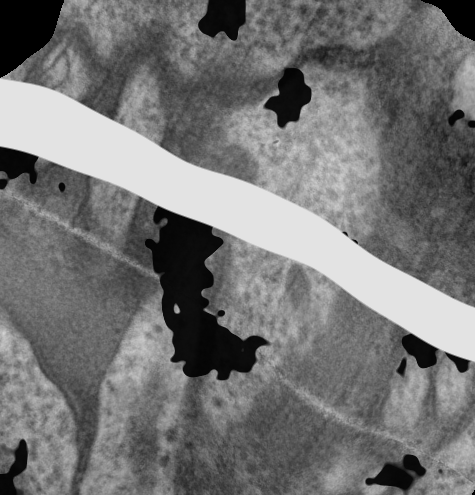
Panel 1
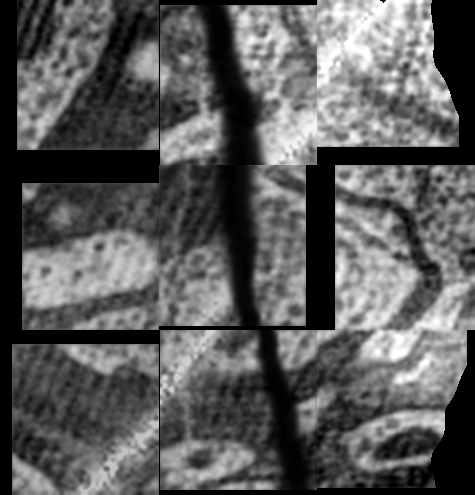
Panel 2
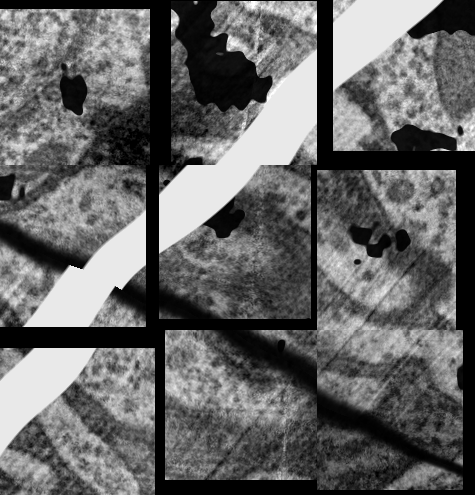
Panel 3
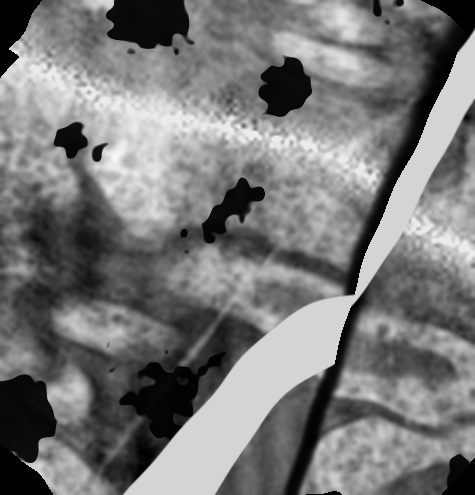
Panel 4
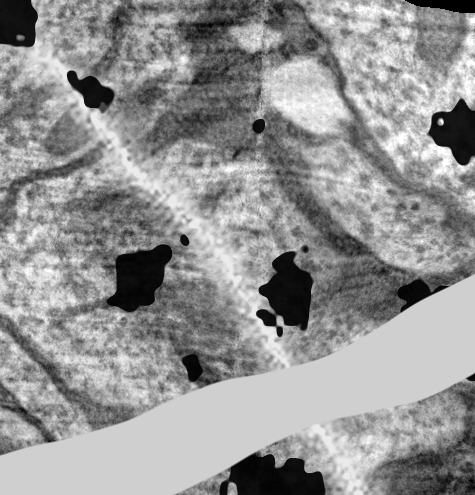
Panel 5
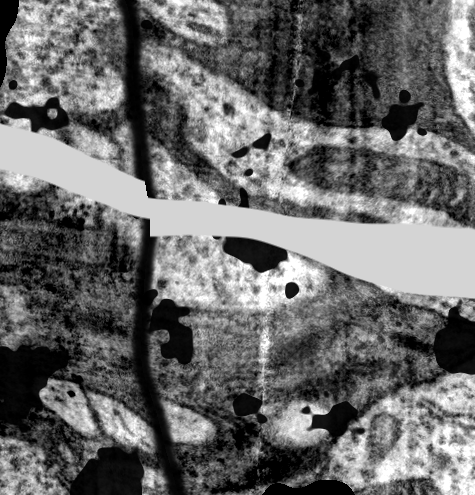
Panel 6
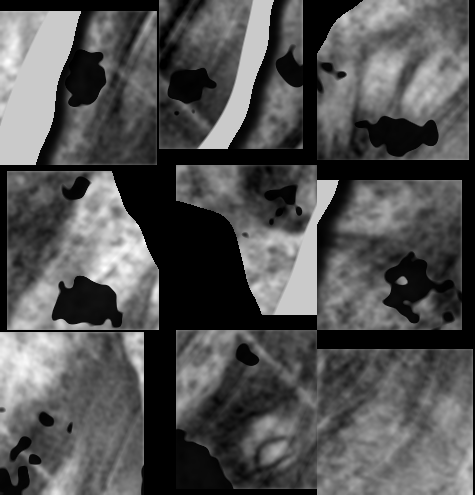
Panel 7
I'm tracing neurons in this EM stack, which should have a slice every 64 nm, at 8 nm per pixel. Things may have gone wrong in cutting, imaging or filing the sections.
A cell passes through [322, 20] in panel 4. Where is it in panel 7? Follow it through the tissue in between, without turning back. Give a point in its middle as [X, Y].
[380, 69]

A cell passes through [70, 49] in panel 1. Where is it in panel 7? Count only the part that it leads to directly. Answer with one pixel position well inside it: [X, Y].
[288, 424]

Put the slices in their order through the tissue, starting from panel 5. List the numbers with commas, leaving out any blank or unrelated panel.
5, 3, 2, 7, 1, 4, 6

